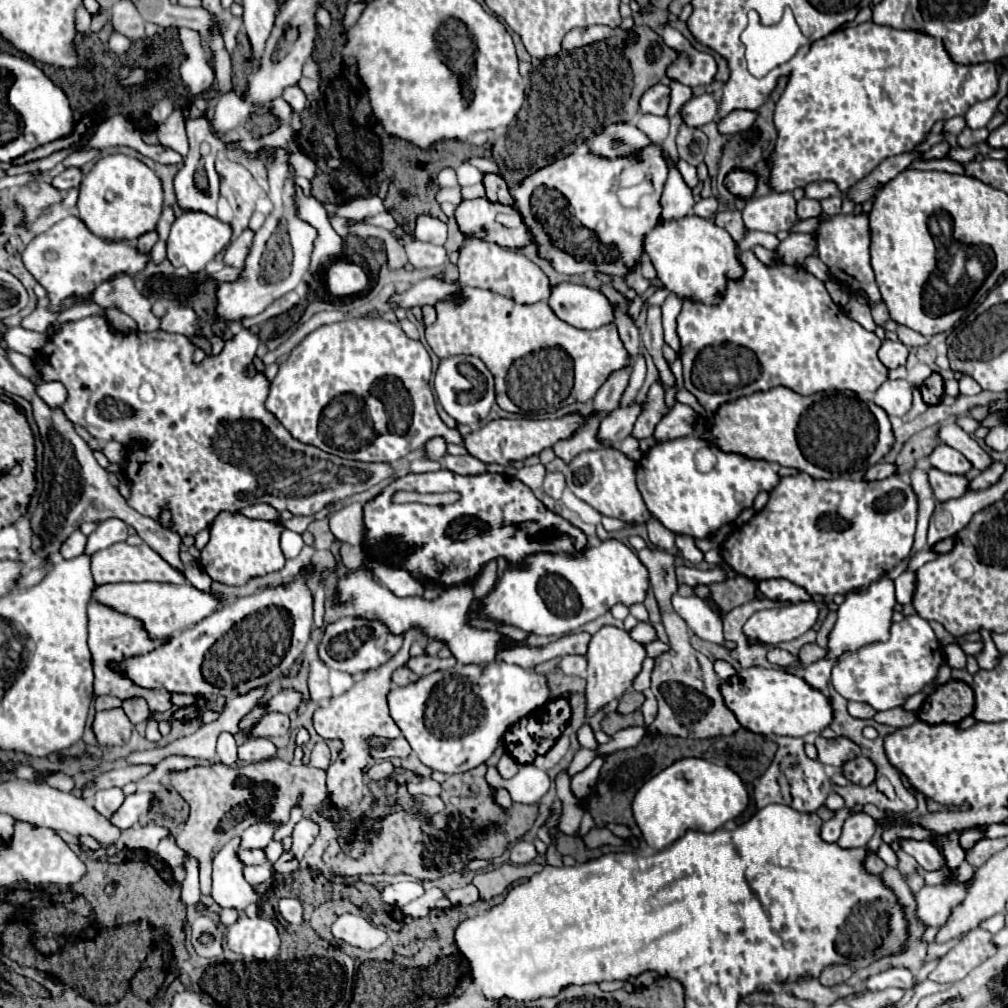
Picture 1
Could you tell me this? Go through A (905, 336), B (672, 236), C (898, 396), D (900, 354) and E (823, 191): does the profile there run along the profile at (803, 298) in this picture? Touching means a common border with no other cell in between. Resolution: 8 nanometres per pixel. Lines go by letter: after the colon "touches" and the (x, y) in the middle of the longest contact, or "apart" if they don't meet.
A: apart
B: touches (742, 269)
C: touches (878, 387)
D: touches (879, 357)
E: apart

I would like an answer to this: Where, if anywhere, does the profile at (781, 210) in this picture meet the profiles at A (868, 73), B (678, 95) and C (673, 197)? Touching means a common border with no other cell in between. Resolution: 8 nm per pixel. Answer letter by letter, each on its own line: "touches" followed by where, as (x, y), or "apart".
A: touches (782, 192)
B: apart
C: apart

